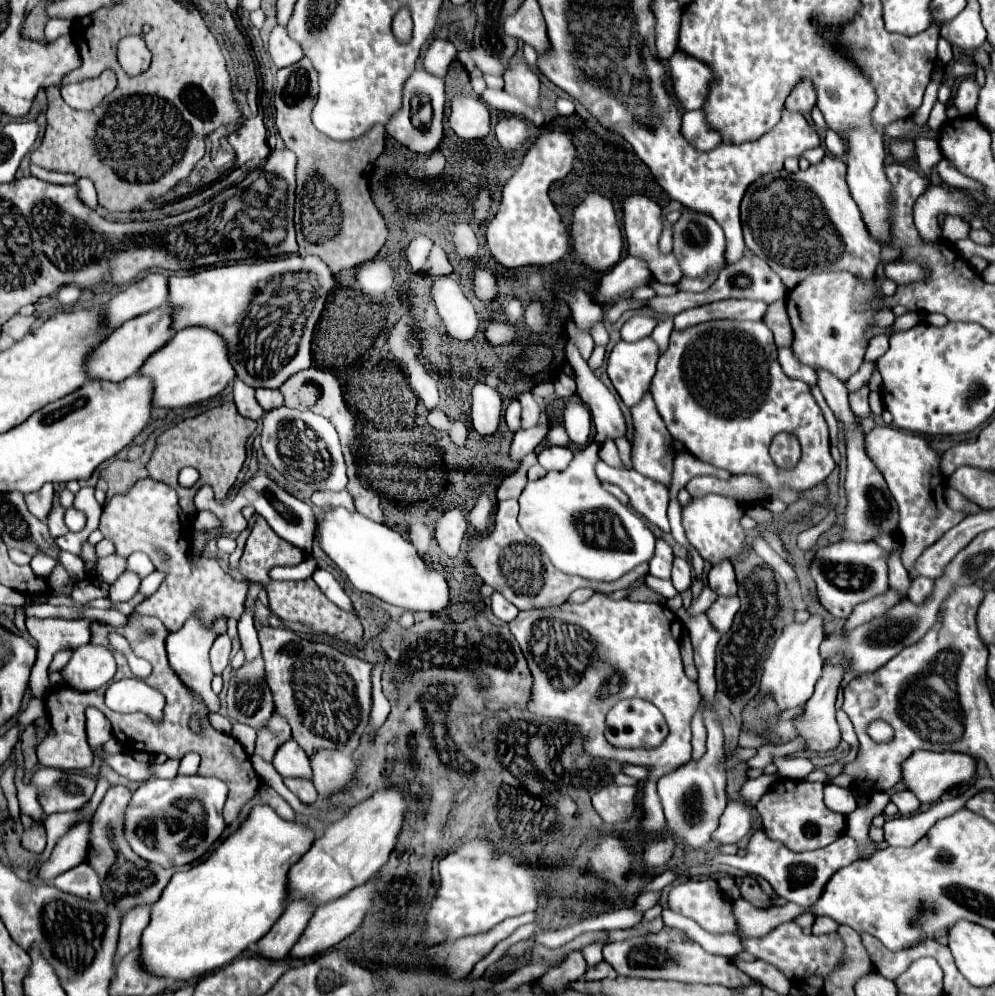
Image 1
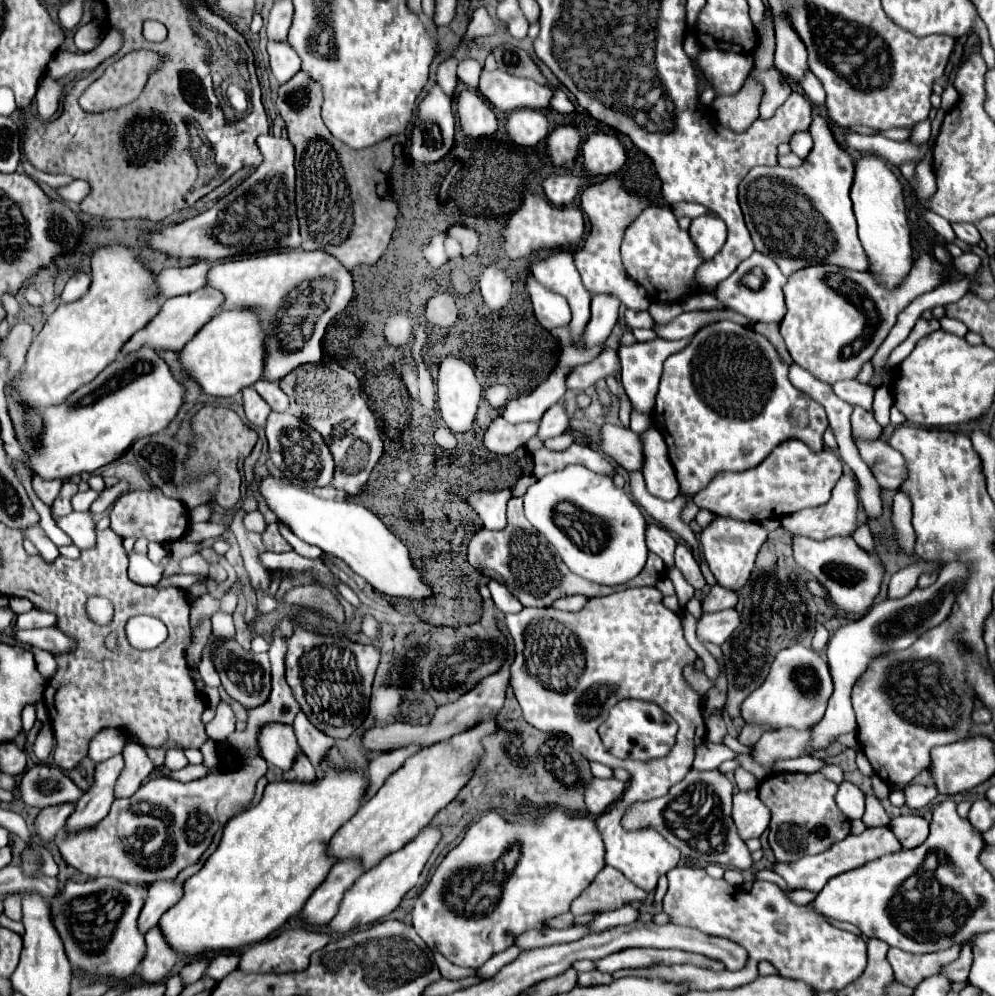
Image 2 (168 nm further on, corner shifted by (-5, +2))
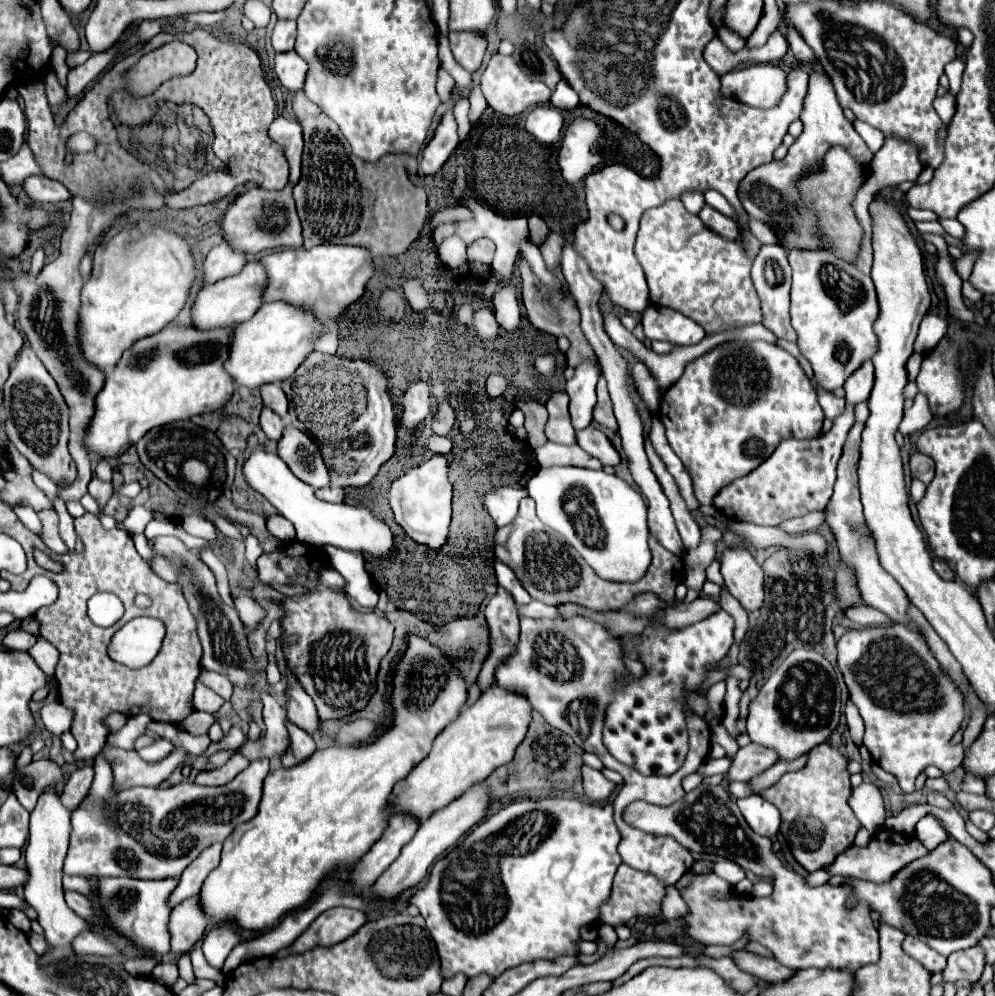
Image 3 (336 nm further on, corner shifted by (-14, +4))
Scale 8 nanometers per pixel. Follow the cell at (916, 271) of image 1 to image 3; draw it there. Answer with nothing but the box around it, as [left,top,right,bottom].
[788,250,880,390]

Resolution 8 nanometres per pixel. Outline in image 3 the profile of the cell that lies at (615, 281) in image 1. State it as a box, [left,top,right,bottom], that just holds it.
[566,358,600,430]

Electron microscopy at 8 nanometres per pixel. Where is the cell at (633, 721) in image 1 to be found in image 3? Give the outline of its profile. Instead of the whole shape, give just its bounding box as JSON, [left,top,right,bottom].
[604,610,734,776]

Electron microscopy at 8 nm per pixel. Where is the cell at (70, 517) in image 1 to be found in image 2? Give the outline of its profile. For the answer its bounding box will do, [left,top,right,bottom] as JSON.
[55,512,95,550]

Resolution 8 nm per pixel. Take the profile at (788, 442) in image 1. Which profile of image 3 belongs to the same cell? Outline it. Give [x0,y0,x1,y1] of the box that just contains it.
[714,404,854,526]

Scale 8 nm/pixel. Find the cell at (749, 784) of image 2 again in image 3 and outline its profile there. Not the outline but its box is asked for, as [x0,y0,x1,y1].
[728,782,751,799]

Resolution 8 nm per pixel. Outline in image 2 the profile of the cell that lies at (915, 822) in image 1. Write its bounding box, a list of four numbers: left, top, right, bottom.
[889,816,929,848]

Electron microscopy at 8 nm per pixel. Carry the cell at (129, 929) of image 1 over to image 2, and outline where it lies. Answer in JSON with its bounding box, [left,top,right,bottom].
[139,880,183,934]

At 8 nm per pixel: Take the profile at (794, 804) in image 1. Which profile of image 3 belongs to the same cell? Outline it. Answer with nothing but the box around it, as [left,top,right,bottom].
[760,744,860,872]

